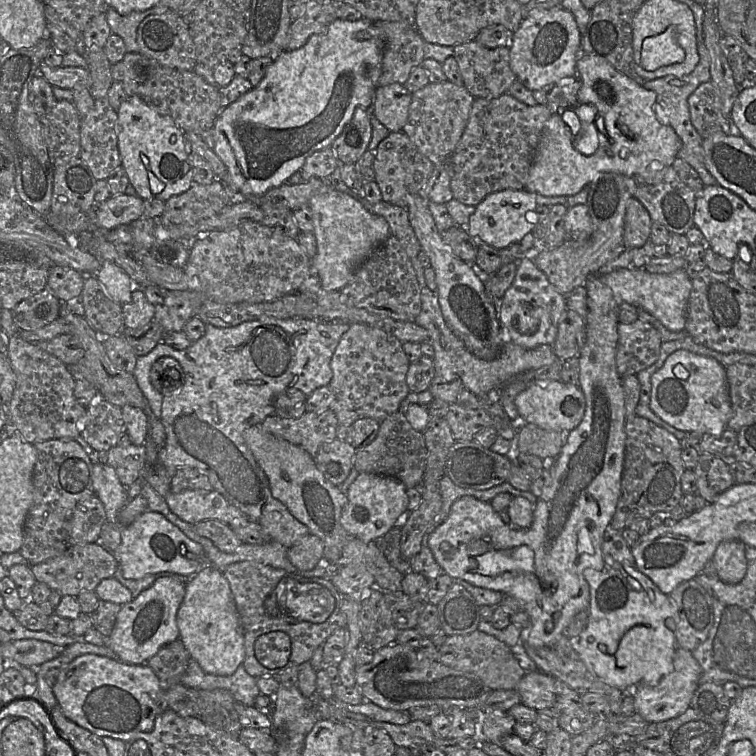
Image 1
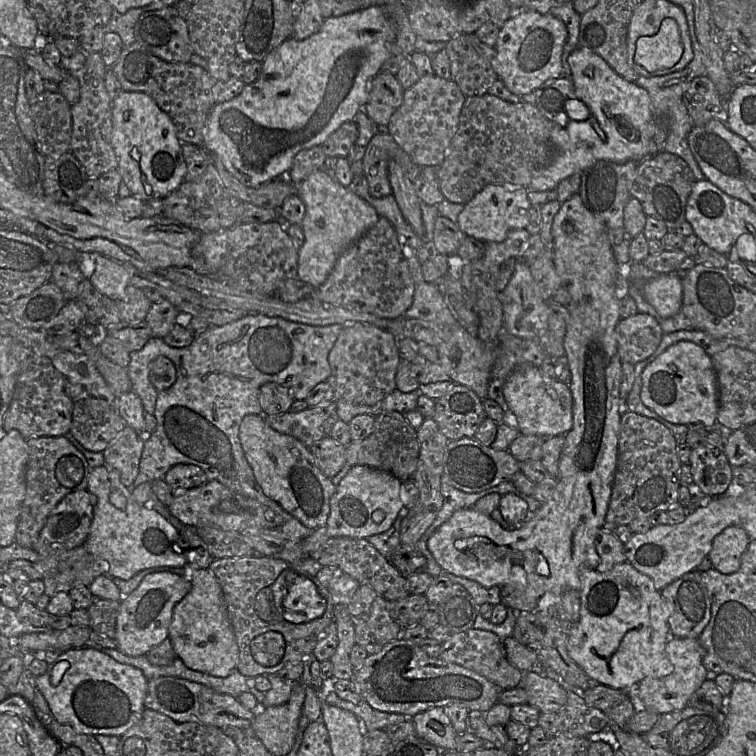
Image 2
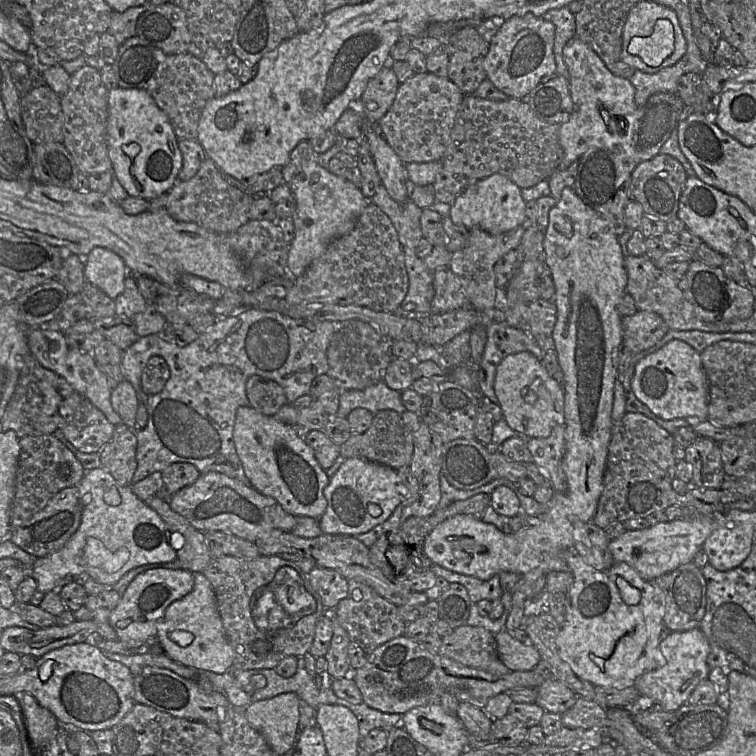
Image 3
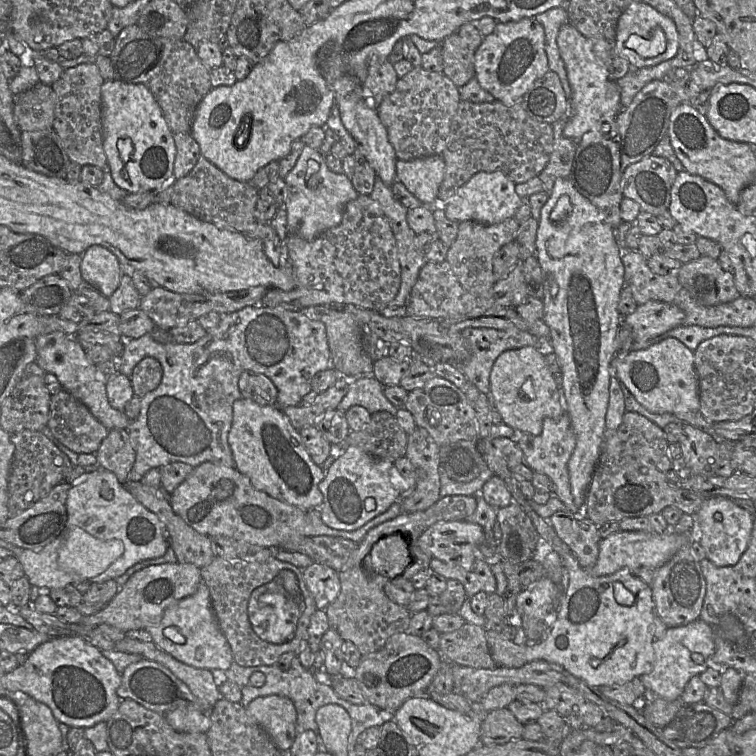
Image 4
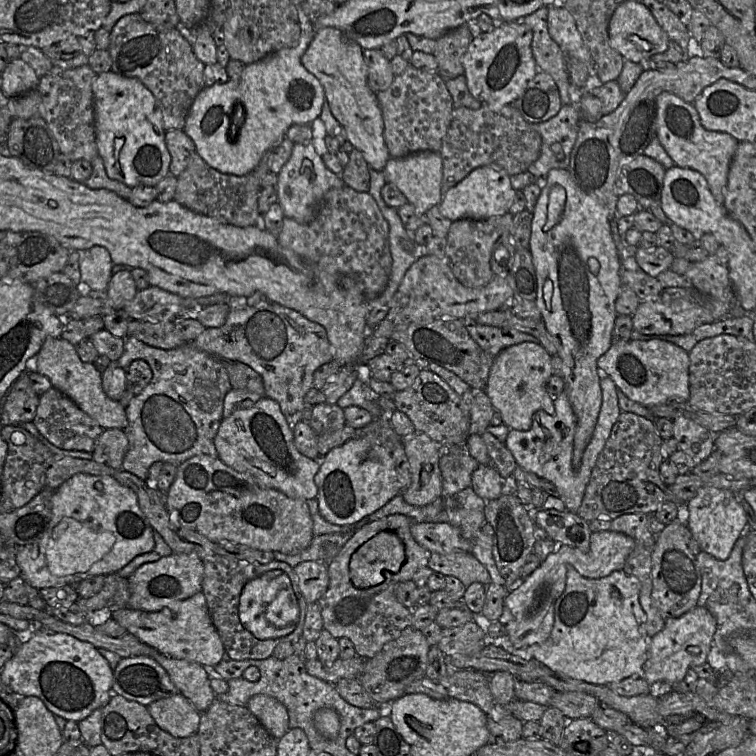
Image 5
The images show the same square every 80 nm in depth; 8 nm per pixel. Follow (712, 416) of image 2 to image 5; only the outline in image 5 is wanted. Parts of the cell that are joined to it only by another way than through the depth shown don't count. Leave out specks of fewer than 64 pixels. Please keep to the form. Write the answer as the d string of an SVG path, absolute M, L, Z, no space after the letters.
M614 341L597 364L630 400L645 407L667 402L687 402L690 397L689 353L669 341Z

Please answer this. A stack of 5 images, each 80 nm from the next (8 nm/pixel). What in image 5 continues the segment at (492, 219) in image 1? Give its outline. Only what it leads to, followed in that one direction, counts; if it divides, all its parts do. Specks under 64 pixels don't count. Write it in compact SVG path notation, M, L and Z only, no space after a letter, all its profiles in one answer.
M486 165L475 168L458 184L451 187L438 205L440 213L453 221L469 219L488 219L509 212L516 190L510 183L510 176L497 165Z

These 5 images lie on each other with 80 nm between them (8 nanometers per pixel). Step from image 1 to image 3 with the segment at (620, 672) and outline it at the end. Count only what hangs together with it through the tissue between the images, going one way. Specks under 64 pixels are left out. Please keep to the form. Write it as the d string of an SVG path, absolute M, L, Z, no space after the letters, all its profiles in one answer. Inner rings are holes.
M574 547L562 552L569 571L573 575L571 590L571 606L565 624L557 637L560 657L569 664L580 678L595 686L613 687L617 689L635 685L637 678L665 665L665 658L660 649L660 635L664 627L665 606L660 590L653 582L645 580L640 574L625 562L614 563L604 571L598 571L586 564ZM618 577L624 578L641 592L641 600L636 605L627 605L616 585Z

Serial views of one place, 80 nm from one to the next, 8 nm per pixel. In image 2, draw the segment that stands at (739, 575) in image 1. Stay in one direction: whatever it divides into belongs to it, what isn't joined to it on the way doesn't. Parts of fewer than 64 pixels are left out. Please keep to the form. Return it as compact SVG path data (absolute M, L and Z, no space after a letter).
M729 526L713 539L709 558L713 568L722 574L732 574L739 570L742 555L750 538L740 526Z

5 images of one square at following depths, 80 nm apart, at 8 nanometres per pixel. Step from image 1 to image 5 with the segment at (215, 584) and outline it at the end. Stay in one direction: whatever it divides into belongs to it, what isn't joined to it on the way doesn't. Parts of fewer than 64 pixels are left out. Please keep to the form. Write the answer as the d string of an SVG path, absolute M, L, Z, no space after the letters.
M202 591L178 603L175 607L165 607L160 611L147 612L122 607L112 610L108 615L141 642L175 659L196 662L204 667L215 667L226 652L212 622Z

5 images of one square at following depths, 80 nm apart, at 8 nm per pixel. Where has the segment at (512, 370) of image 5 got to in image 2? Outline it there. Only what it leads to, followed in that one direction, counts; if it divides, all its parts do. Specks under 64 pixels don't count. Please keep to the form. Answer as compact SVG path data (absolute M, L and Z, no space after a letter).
M520 365L509 375L502 391L521 434L549 438L572 429L574 401L569 385L545 375L538 367Z

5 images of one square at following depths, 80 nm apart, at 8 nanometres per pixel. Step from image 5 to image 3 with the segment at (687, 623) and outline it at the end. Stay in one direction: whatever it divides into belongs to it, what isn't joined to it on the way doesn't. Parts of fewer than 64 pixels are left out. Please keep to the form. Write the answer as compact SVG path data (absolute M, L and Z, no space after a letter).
M699 627L687 631L672 631L661 641L660 649L665 665L637 678L635 686L641 695L651 698L654 704L660 704L666 711L676 711L687 703L696 686L708 678L710 644Z

